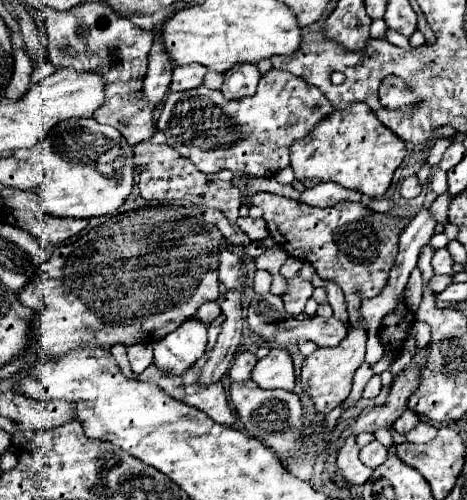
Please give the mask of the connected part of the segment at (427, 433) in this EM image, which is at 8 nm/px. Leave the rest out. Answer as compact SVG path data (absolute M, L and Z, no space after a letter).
M419 422L417 428L413 428L409 434L407 434L407 442L429 442L433 436L435 436L435 428L427 422Z

